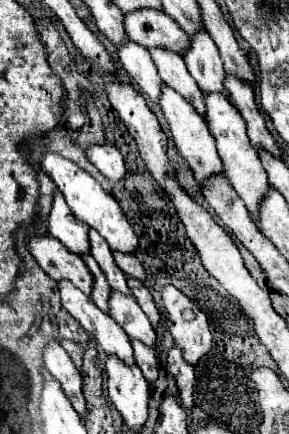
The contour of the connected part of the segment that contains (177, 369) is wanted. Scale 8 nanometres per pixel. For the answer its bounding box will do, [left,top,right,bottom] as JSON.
[169,346,195,408]

